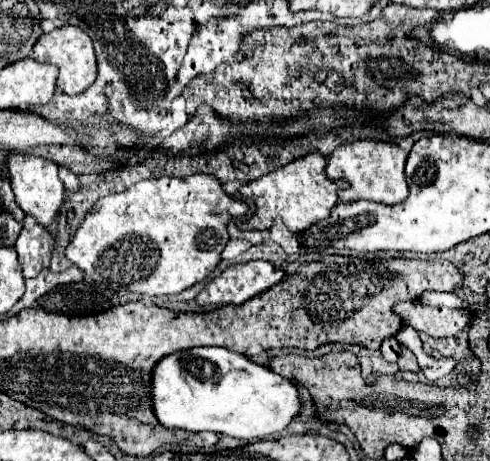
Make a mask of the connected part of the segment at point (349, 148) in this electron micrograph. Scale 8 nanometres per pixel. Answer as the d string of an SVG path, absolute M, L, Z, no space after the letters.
M356 140L352 144L338 146L328 158L326 164L326 176L330 180L346 180L350 188L346 190L346 200L372 200L372 202L382 202L382 204L400 204L408 196L408 182L404 174L404 162L406 162L408 152L402 150L394 142L384 142L384 140Z

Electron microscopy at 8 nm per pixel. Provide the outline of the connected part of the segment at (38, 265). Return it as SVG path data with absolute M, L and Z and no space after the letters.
M32 226L32 228L22 228L14 248L18 252L24 278L34 278L38 276L44 268L50 266L52 252L54 252L54 236L42 228L42 226Z

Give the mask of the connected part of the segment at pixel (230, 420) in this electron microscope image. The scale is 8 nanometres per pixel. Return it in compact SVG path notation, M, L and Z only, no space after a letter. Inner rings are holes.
M190 348L162 358L152 378L154 412L162 426L258 440L282 432L302 412L292 380L226 348Z

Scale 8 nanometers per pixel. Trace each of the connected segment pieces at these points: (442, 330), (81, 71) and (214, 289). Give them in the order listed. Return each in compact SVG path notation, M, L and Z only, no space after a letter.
M404 302L394 306L396 312L402 316L406 326L412 326L418 332L428 336L456 336L458 332L466 330L474 318L474 314L466 310L452 310L452 308L436 308L424 306L418 302Z
M62 26L50 34L40 36L38 42L34 44L34 60L42 62L42 64L58 66L56 88L66 96L80 94L82 90L90 88L98 78L98 62L96 62L96 54L94 54L90 36L82 34L82 30L78 30L74 26Z
M266 260L232 264L196 296L196 302L214 306L222 304L238 306L248 298L278 284L284 276L286 272L282 268L276 268Z

